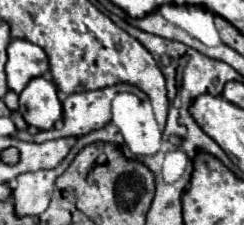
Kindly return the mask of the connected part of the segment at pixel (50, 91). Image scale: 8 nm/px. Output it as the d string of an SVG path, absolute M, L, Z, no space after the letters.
M44 77L32 79L20 93L20 113L28 125L44 131L62 119L62 103L56 85Z

